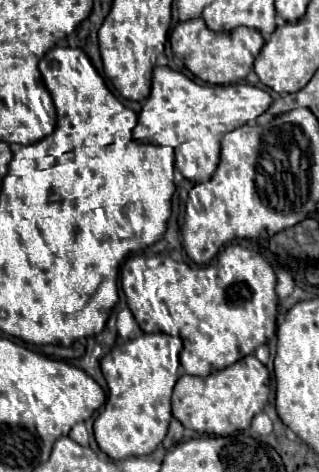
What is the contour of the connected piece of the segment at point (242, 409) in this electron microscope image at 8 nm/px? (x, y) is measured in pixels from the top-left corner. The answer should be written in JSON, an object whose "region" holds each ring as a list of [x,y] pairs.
{"region":[[[242,357],[234,365],[210,373],[208,377],[182,375],[174,387],[172,395],[172,415],[188,429],[206,435],[232,435],[250,427],[250,421],[260,413],[268,401],[270,393],[270,373],[254,357]]]}

